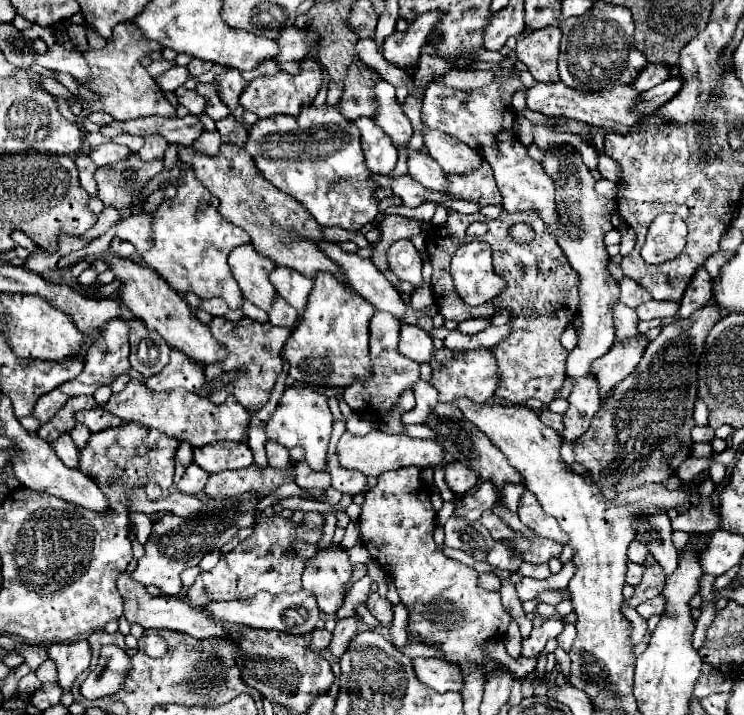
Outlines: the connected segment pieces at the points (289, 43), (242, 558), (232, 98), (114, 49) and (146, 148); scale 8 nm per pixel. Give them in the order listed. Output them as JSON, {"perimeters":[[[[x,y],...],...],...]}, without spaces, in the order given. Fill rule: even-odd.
{"perimeters":[[[[284,28],[280,32],[280,38],[276,40],[280,52],[276,54],[276,64],[282,72],[298,74],[298,62],[302,62],[314,48],[314,34],[308,30],[296,30],[296,28]]],[[[268,516],[260,518],[254,524],[254,532],[242,540],[234,550],[220,556],[220,562],[212,568],[202,572],[196,582],[188,588],[188,600],[194,606],[206,606],[214,600],[244,600],[254,596],[260,590],[266,590],[270,594],[284,594],[284,592],[298,592],[302,590],[302,570],[304,570],[304,558],[286,558],[284,552],[290,548],[292,540],[304,540],[310,544],[318,544],[322,538],[320,530],[304,530],[302,526],[292,526],[290,520],[284,520],[282,516]]],[[[226,68],[226,72],[222,72],[214,78],[214,84],[218,88],[218,96],[222,98],[222,102],[230,108],[230,112],[236,116],[236,120],[242,120],[244,108],[240,106],[238,98],[240,98],[240,94],[248,82],[242,78],[240,70]]],[[[122,22],[114,26],[112,38],[102,50],[84,52],[84,58],[90,66],[90,78],[86,82],[78,80],[78,84],[82,88],[90,88],[92,92],[96,92],[98,100],[86,100],[78,94],[70,94],[68,104],[76,102],[88,112],[106,112],[116,120],[132,120],[152,114],[174,116],[176,110],[164,98],[164,92],[158,88],[154,78],[148,74],[148,70],[140,64],[140,60],[152,50],[160,50],[160,46],[152,40],[148,42],[148,38],[142,32],[138,32],[138,26],[134,22]]],[[[150,134],[144,138],[144,146],[140,148],[138,156],[142,160],[150,160],[150,158],[158,158],[164,154],[164,150],[168,148],[168,142],[160,136],[160,134]]]]}

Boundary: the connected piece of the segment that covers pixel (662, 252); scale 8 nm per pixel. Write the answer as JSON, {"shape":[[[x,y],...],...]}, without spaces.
{"shape":[[[660,214],[650,224],[642,258],[648,264],[662,264],[674,260],[686,246],[687,225],[674,214]]]}

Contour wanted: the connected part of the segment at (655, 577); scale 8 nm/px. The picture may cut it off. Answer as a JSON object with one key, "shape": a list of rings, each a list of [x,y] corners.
{"shape":[[[660,564],[650,566],[650,568],[644,572],[642,582],[636,586],[634,596],[632,596],[628,602],[630,602],[632,606],[638,606],[640,602],[644,602],[644,600],[650,600],[650,598],[658,596],[658,594],[662,592],[664,578],[666,578],[666,574],[664,574],[664,570],[662,570],[662,566],[660,566]]]}

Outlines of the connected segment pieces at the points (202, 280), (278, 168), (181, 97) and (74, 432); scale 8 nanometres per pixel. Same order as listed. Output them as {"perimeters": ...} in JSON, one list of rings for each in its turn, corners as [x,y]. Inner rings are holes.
{"perimeters":[[[[186,170],[184,182],[178,184],[176,198],[164,198],[158,204],[152,218],[152,248],[146,250],[142,258],[166,278],[178,294],[194,292],[202,300],[220,296],[236,310],[242,304],[242,294],[230,272],[228,252],[246,242],[250,242],[250,236],[232,222],[226,222],[218,212],[218,198],[198,182],[194,170]]],[[[308,106],[298,118],[290,116],[268,116],[260,118],[256,124],[248,128],[246,138],[246,152],[254,158],[262,176],[276,186],[278,190],[296,198],[322,226],[342,226],[346,230],[360,230],[364,224],[372,222],[378,216],[378,202],[372,196],[376,188],[370,182],[370,170],[364,164],[362,148],[360,148],[360,134],[358,128],[340,116],[338,106]]],[[[180,86],[176,90],[176,96],[178,96],[178,102],[190,110],[190,114],[198,116],[204,110],[204,98],[196,90],[186,90],[184,86]]],[[[76,424],[72,430],[70,430],[70,436],[74,438],[74,444],[78,448],[82,448],[86,442],[88,442],[88,436],[90,436],[90,430],[88,426],[82,426],[82,424]]]]}

